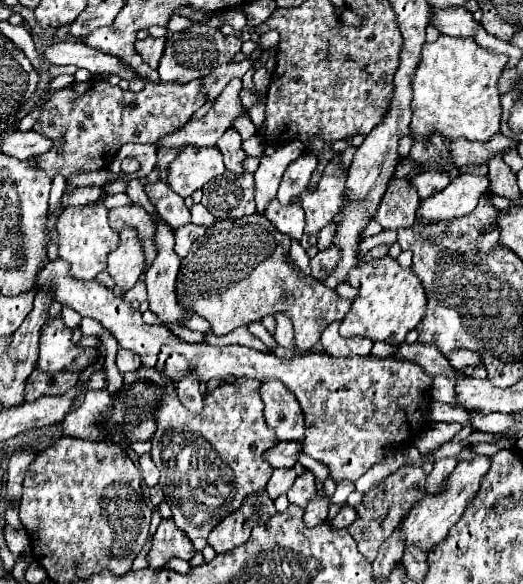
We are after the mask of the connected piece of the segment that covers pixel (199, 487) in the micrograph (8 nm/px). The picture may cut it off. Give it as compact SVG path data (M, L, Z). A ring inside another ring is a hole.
M147 367L139 369L137 379L159 383L165 389L157 411L159 425L151 439L151 457L161 471L159 485L173 509L175 525L193 541L195 551L201 551L207 545L209 531L239 509L249 493L261 491L273 473L271 465L263 459L263 451L273 447L277 437L263 419L261 381L241 377L213 389L205 397L203 413L191 417L177 399L173 379Z

